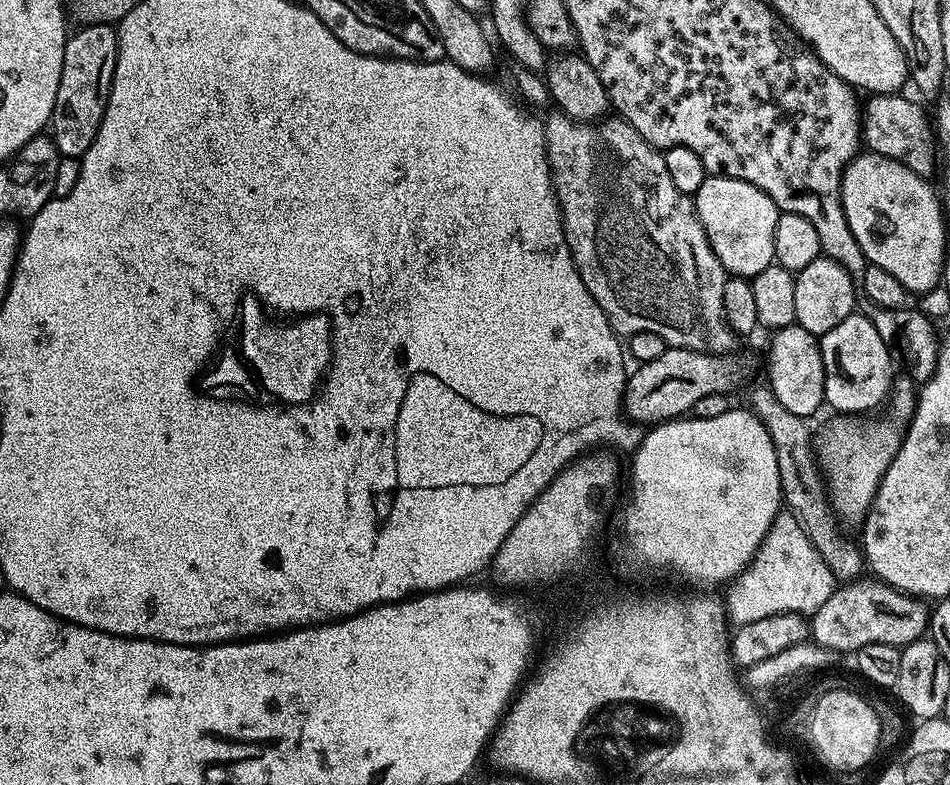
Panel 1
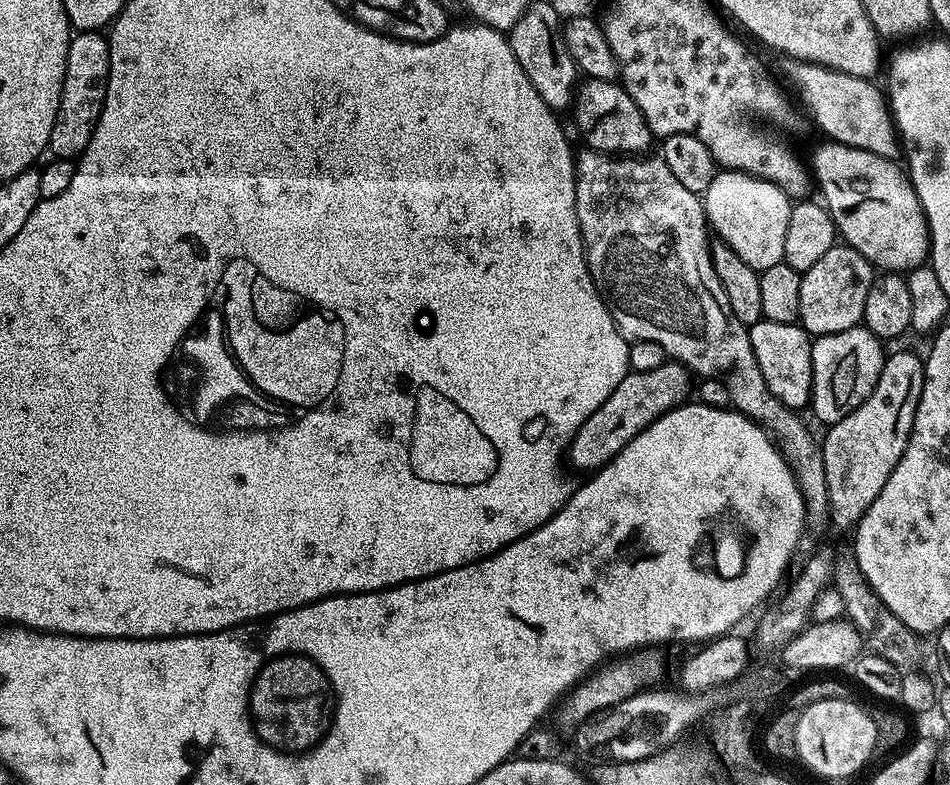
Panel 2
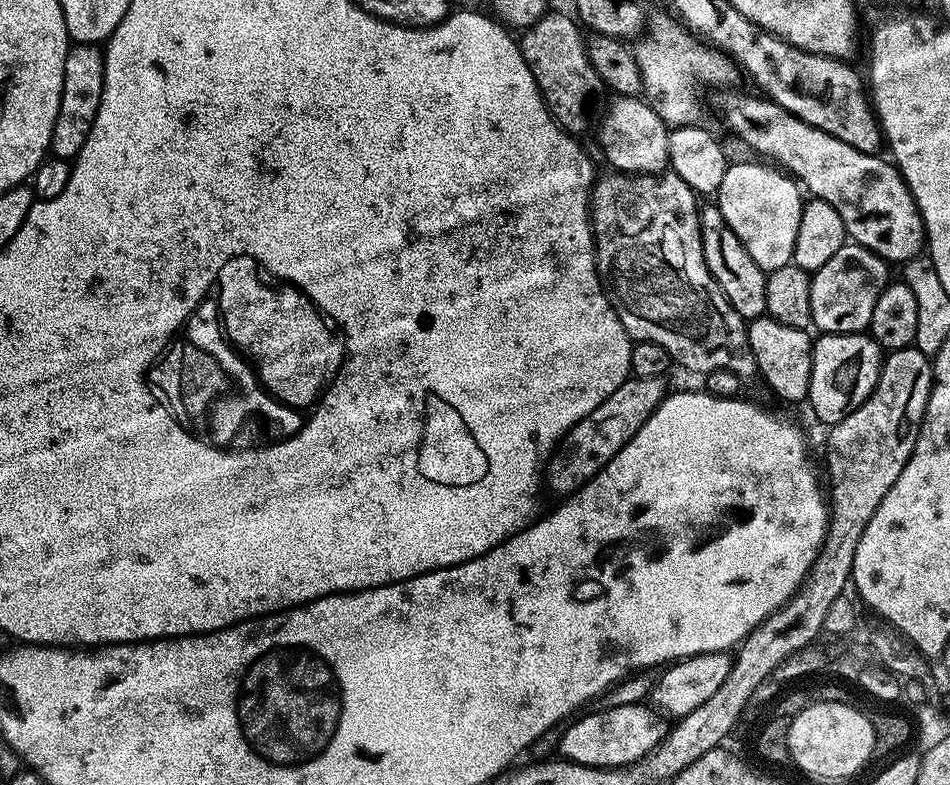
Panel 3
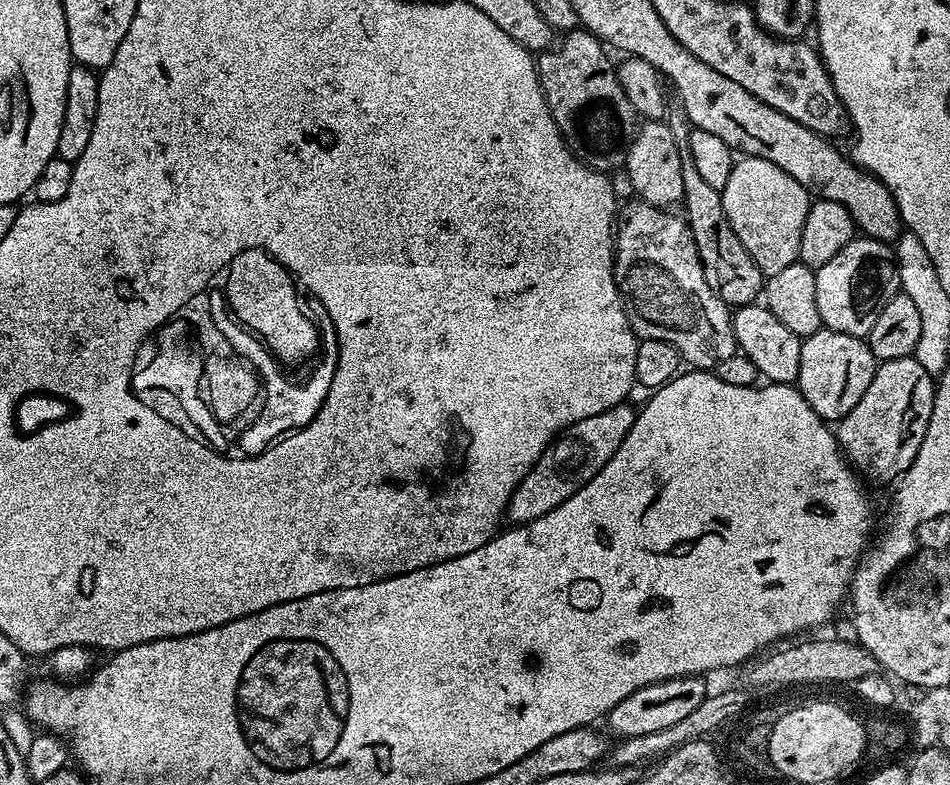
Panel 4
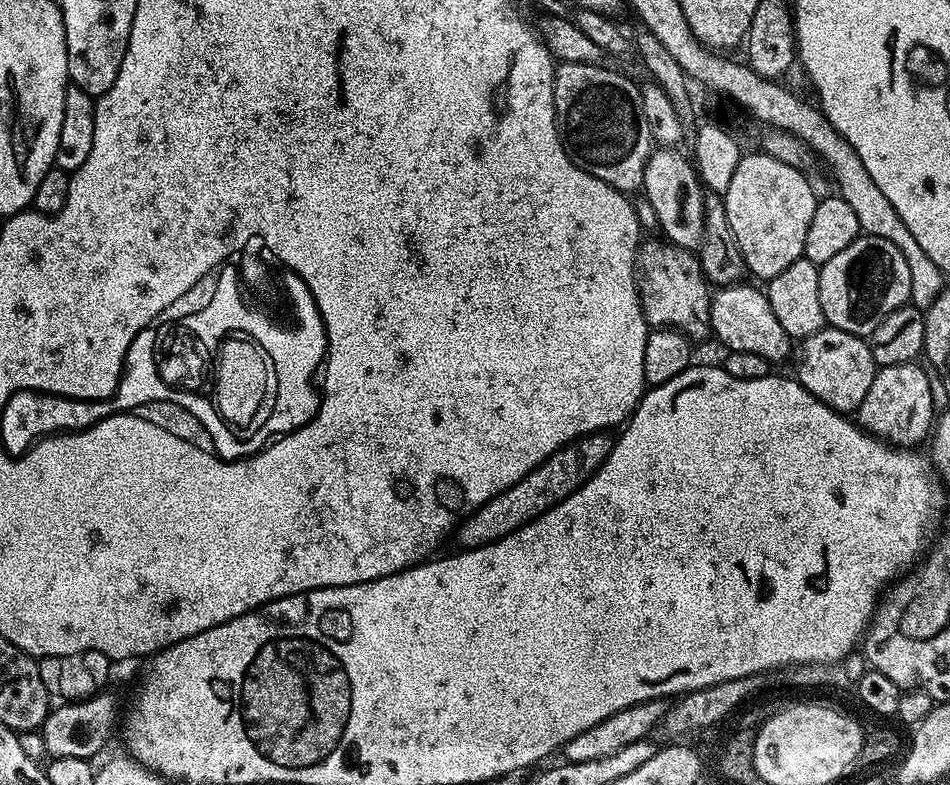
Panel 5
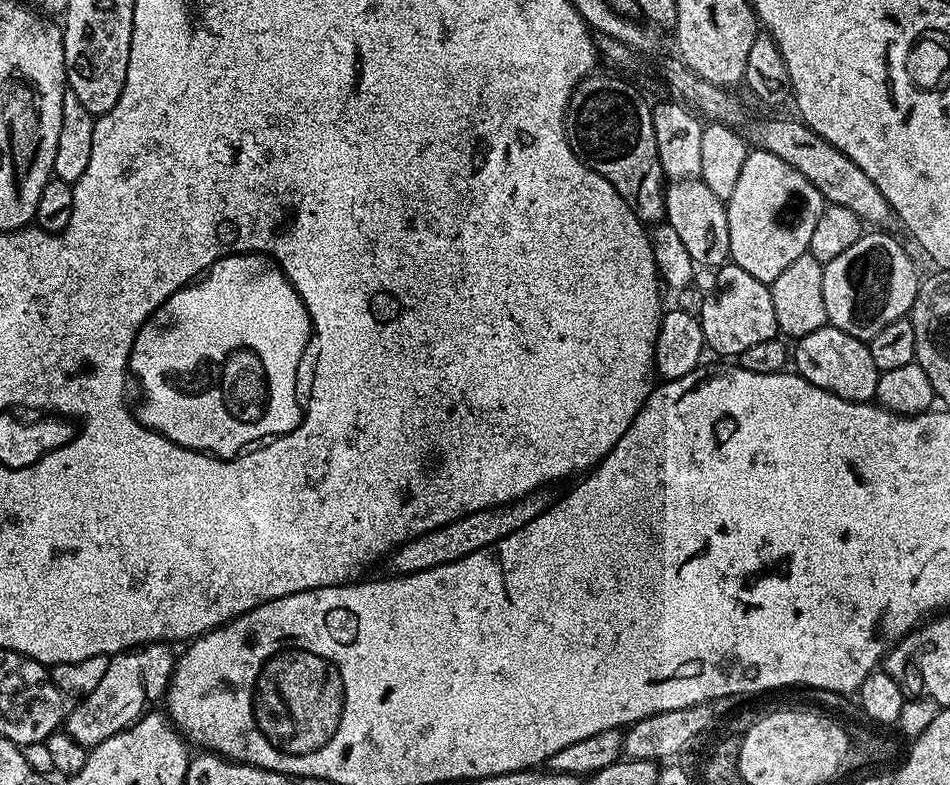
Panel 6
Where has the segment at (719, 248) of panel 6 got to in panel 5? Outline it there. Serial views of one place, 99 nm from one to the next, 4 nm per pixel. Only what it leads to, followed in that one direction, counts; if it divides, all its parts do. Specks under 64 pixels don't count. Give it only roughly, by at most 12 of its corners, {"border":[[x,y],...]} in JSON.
{"border":[[657,147],[643,196],[663,239],[699,249],[706,190],[687,155]]}

